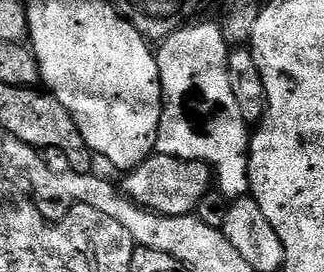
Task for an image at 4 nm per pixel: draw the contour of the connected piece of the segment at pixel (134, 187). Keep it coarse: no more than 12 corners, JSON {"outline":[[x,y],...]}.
{"outline":[[148,156],[123,174],[122,193],[159,217],[193,214],[210,169]]}

